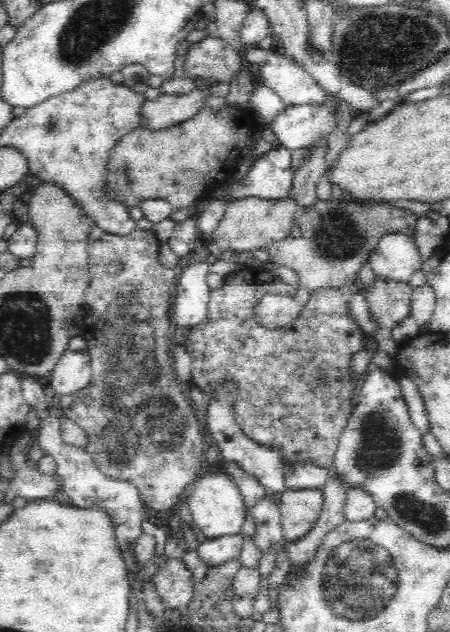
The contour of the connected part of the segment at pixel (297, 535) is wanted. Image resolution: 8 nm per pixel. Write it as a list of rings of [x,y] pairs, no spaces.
[[[284,490],[278,501],[281,525],[278,532],[285,544],[296,543],[316,525],[323,506],[319,490]]]

